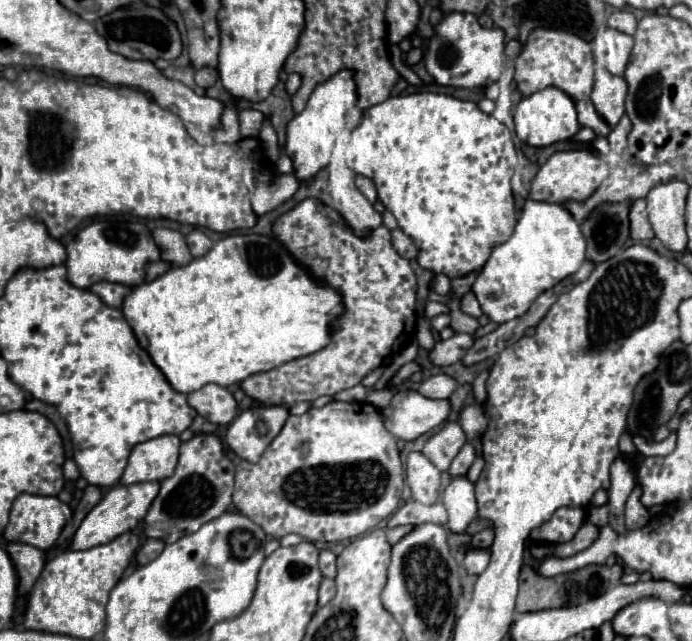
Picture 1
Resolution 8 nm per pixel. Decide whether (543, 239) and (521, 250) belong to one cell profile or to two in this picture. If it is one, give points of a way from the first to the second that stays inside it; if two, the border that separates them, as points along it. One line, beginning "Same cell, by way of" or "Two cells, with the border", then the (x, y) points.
Same cell, by way of (532, 244)

